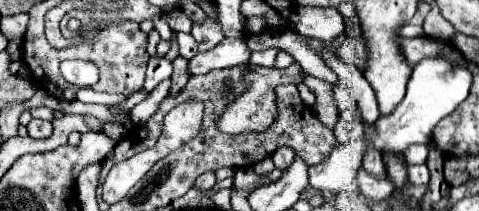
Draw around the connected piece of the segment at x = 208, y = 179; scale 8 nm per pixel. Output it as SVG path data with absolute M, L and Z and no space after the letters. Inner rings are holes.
M207 171L207 173L199 175L199 177L195 179L195 183L193 183L193 187L199 189L199 191L207 191L207 189L211 189L213 185L215 185L215 173L213 173L213 171Z

